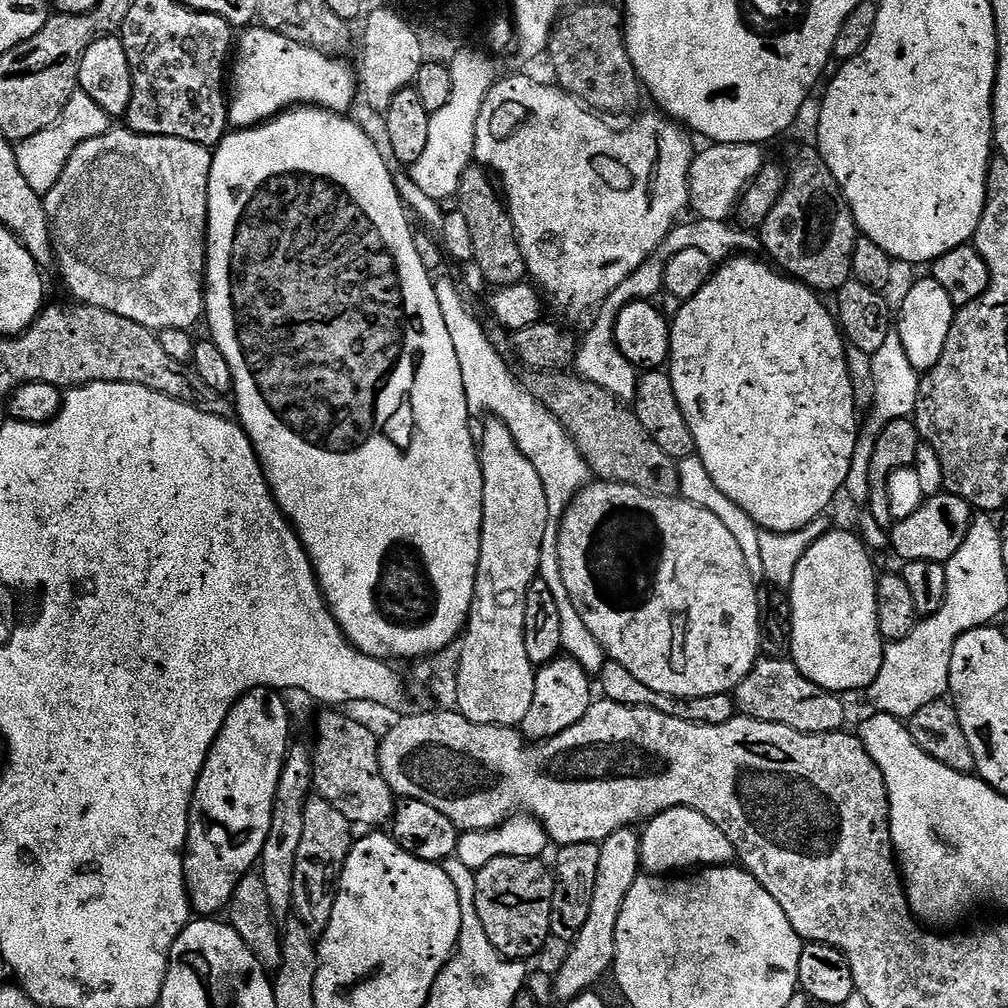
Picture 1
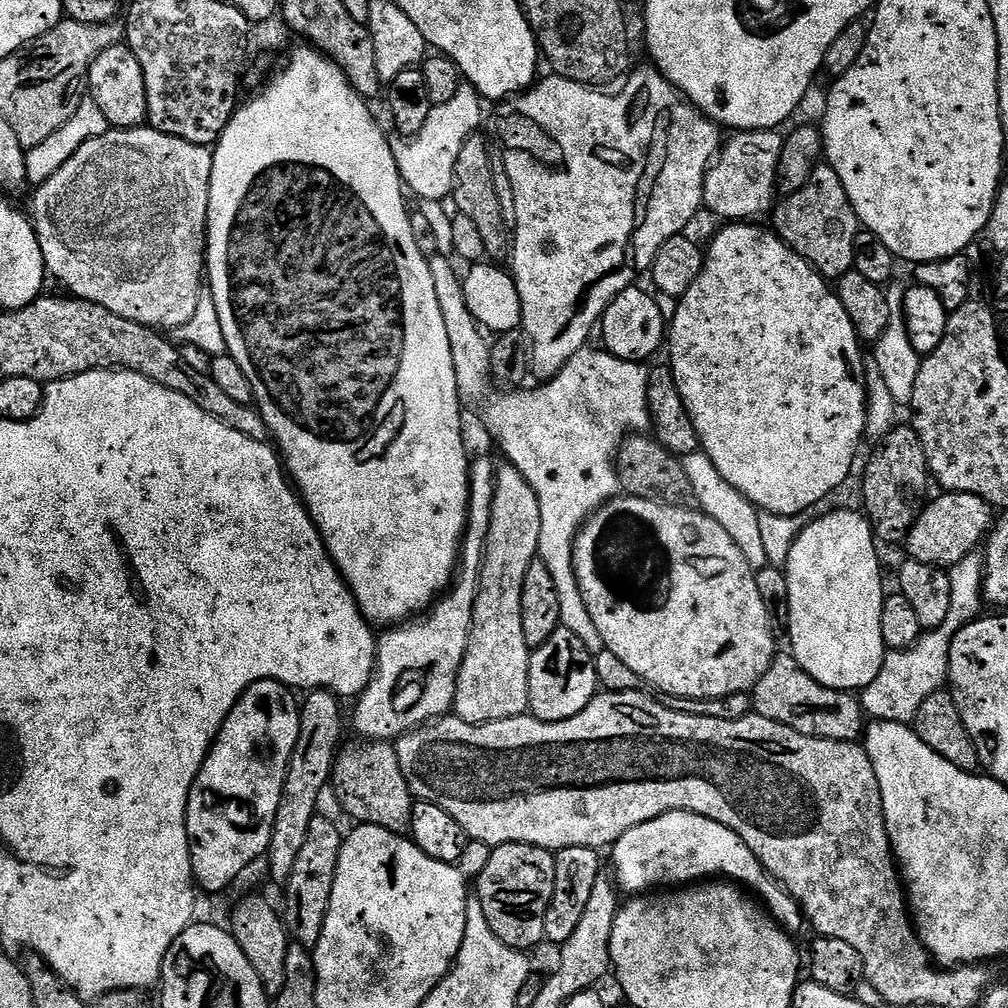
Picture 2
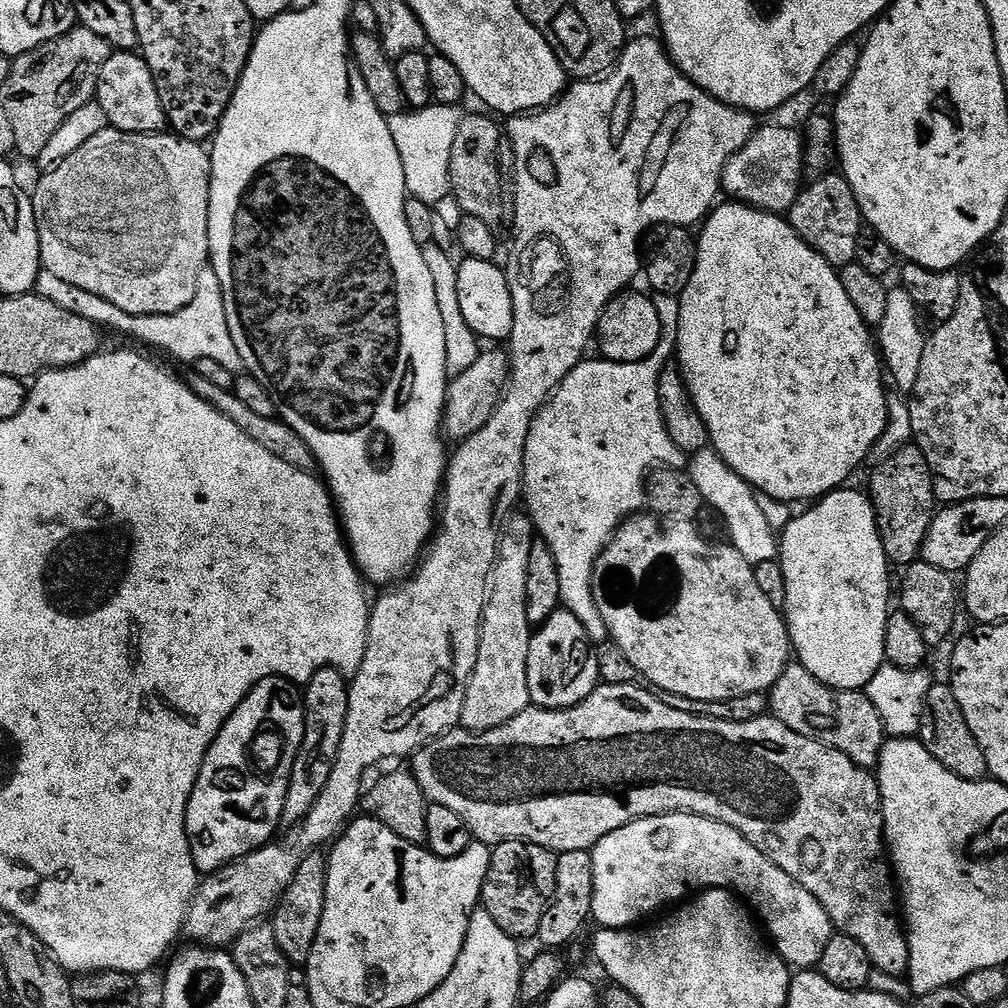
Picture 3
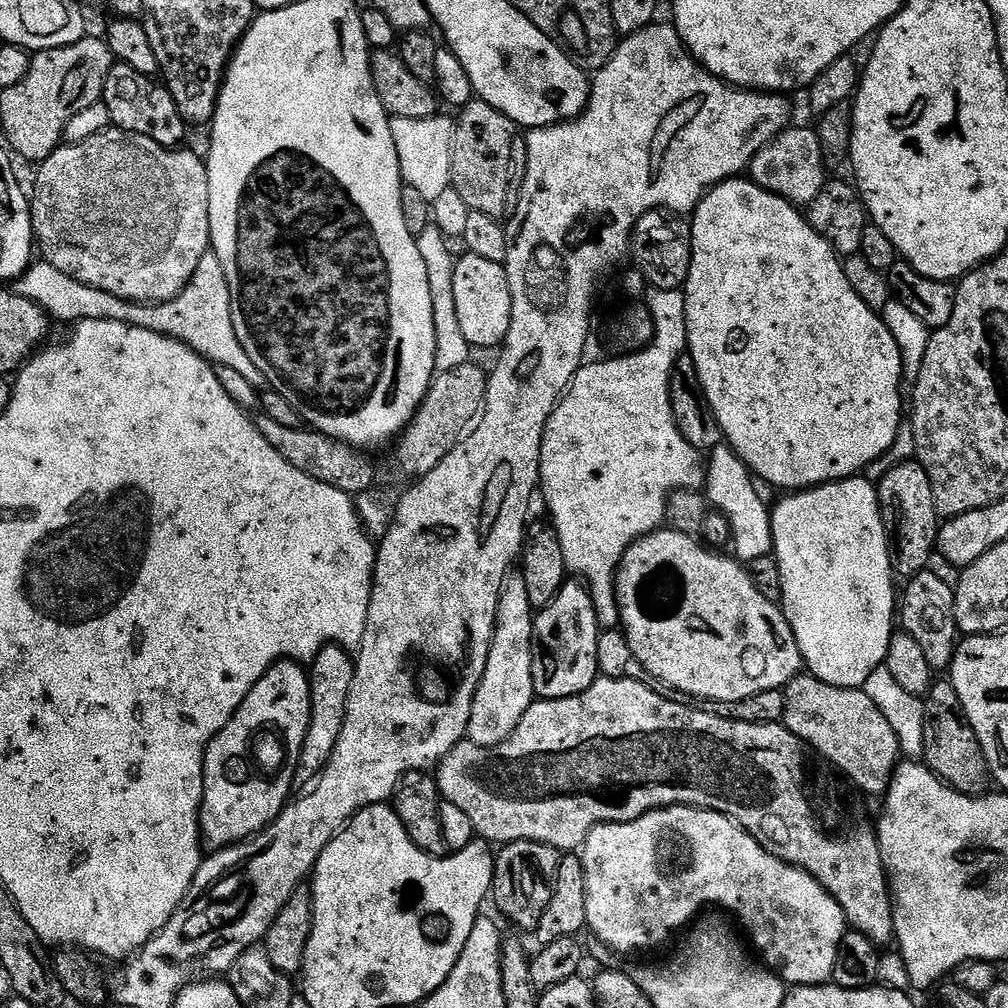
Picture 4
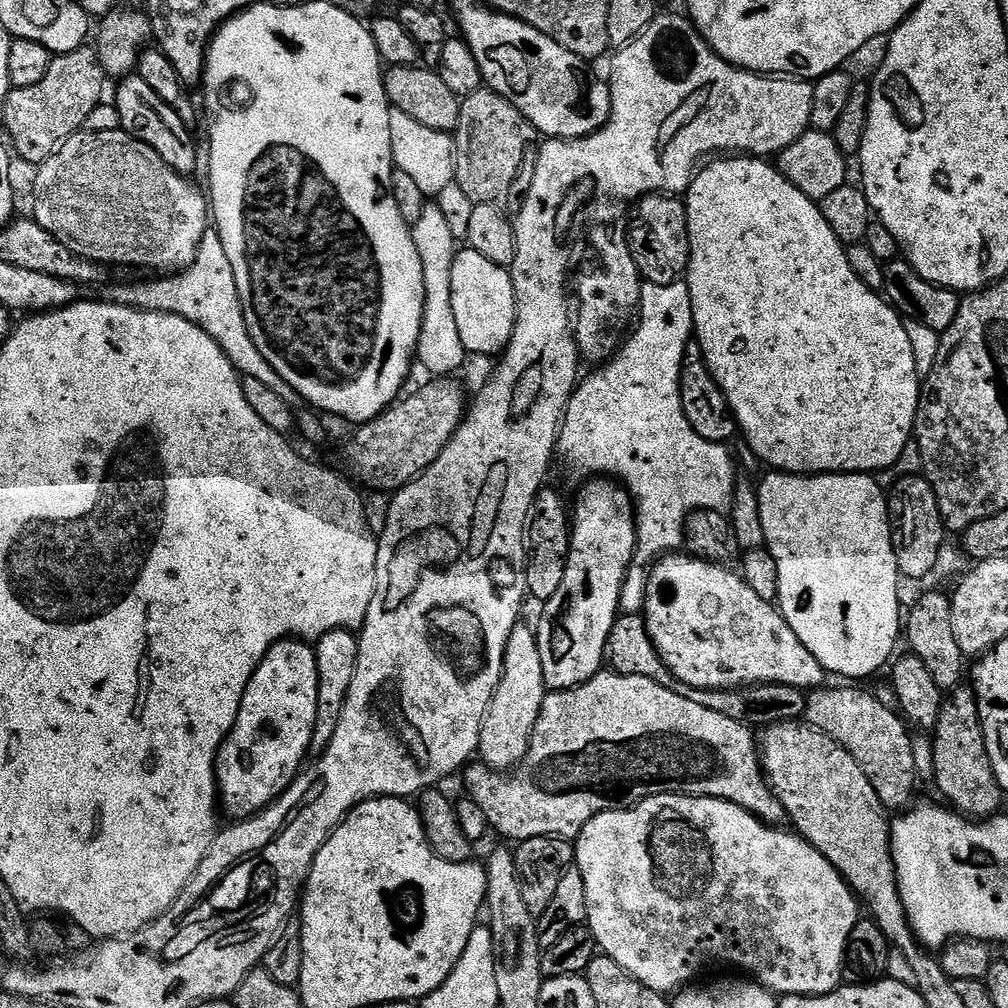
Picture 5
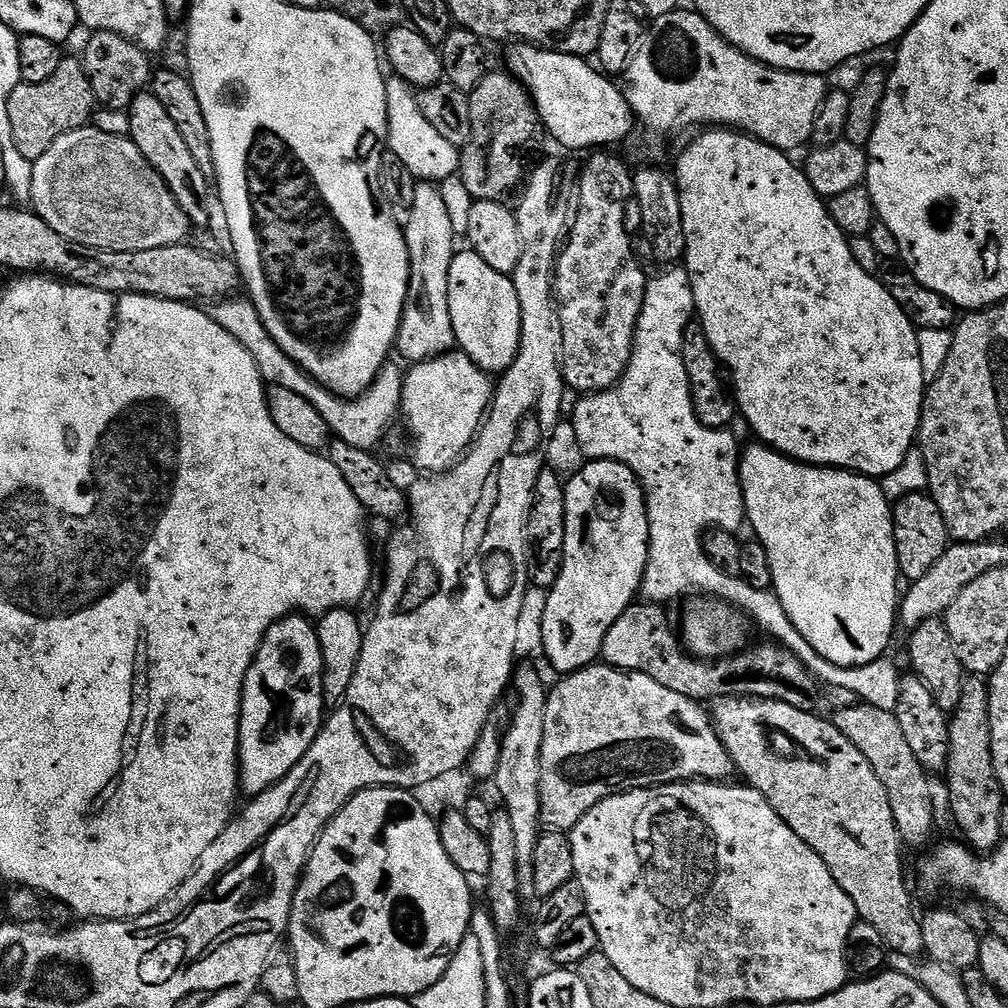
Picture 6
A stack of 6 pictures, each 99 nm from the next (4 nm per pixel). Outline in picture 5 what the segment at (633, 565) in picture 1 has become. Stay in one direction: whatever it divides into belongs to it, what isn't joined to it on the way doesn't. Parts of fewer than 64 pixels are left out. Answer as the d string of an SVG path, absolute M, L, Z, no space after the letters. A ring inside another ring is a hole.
M669 554L660 557L655 564L647 569L647 572L648 576L646 575L644 580L642 593L644 625L662 658L662 662L672 671L672 676L677 682L689 684L695 688L715 688L717 690L743 688L750 684L785 684L801 690L815 690L825 687L826 673L823 666L818 662L818 658L814 658L814 654L810 654L810 650L806 650L806 646L802 646L798 634L794 634L794 630L790 630L790 626L779 607L775 603L758 598L758 594L754 594L754 590L750 590L750 586L746 586L746 582L740 576L739 571L723 564L711 564L709 560L699 560L697 556L691 554Z

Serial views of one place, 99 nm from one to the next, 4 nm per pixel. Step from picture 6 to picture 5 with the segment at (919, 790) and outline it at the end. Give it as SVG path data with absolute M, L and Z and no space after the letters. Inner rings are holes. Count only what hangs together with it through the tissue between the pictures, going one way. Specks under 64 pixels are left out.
M825 686L809 691L804 701L803 719L819 732L834 738L834 742L841 744L852 755L854 762L862 766L862 774L870 778L885 809L905 809L918 780L910 729L889 705L878 702L871 691L863 692L860 686L848 687L852 688Z

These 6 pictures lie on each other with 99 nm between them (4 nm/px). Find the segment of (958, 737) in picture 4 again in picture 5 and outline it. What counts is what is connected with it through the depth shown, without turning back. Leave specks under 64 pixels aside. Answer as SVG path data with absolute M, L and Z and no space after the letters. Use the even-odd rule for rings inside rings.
M971 687L951 689L940 701L936 727L930 733L930 772L931 768L936 775L937 790L961 816L987 818L1001 811L1000 803L1006 800L1006 793L1000 788L990 754L986 750L976 694Z

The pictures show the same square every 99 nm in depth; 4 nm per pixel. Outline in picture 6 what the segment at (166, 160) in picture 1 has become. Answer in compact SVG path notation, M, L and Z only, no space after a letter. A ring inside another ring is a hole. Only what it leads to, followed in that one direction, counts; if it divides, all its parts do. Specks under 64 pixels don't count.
M85 126L70 134L62 134L35 160L32 166L31 207L62 238L111 252L157 250L183 244L189 238L190 225L182 206L174 198L158 170L146 162L146 154L127 135L119 136L103 127Z

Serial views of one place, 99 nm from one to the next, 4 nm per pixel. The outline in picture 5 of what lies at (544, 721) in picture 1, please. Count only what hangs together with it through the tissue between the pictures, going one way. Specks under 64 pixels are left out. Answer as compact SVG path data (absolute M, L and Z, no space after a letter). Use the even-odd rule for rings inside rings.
M592 478L585 484L576 500L576 518L574 514L570 528L572 547L562 586L554 598L543 601L544 613L534 624L548 690L576 688L601 671L606 638L620 610L620 591L625 591L628 567L638 552L634 505L627 488L612 478Z

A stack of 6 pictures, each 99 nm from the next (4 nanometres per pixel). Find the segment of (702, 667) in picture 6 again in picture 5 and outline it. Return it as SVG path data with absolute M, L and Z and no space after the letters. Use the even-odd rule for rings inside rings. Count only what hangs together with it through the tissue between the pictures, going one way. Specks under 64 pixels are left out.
M617 615L614 626L606 638L604 647L604 664L607 671L617 672L623 676L650 678L650 682L658 682L663 688L675 688L682 698L690 698L690 702L698 702L698 706L706 706L706 710L714 710L718 714L726 714L726 718L734 718L740 724L749 726L767 726L778 724L782 720L800 720L804 715L805 693L798 688L785 684L750 684L743 688L717 690L715 688L695 688L689 684L678 683L672 671L665 666L650 634L644 625L641 615Z

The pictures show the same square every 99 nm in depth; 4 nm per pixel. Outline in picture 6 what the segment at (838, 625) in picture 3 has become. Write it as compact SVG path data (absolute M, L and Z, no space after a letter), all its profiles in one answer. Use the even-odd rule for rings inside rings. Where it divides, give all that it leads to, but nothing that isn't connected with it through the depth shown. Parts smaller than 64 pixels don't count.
M759 442L753 443L753 448L744 448L740 457L740 480L742 494L745 496L747 512L747 527L756 531L755 539L770 554L770 570L772 571L772 588L776 597L782 602L782 610L790 614L790 622L798 626L798 634L822 654L830 662L843 668L861 668L870 662L881 659L892 640L892 631L898 628L898 592L896 583L901 583L902 577L898 566L898 554L894 542L894 526L892 520L893 505L886 498L879 483L871 476L859 476L856 472L845 472L839 468L817 468L814 464L801 464L799 460L791 460L781 452L767 447Z

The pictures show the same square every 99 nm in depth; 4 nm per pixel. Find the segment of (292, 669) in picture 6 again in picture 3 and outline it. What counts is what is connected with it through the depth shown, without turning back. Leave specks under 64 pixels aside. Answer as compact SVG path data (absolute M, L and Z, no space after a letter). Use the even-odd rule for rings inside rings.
M281 676L258 682L258 686L254 686L250 694L246 694L238 710L234 710L234 714L226 718L222 730L218 730L202 762L198 782L194 782L194 790L190 794L186 810L186 834L197 873L218 872L227 864L241 860L255 848L264 847L275 837L272 835L275 834L276 828L281 827L282 806L290 774L294 770L294 758L298 754L298 746L302 746L303 733L304 702L301 689L292 681L282 679Z

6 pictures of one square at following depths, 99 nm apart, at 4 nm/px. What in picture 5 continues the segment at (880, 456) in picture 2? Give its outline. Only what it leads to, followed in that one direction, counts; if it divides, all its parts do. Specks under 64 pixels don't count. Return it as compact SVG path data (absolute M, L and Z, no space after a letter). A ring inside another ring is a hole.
M923 474L901 476L897 484L887 489L888 521L892 524L894 558L901 577L920 580L936 568L940 560L940 547L944 544L946 529L938 510L938 498L932 483Z

